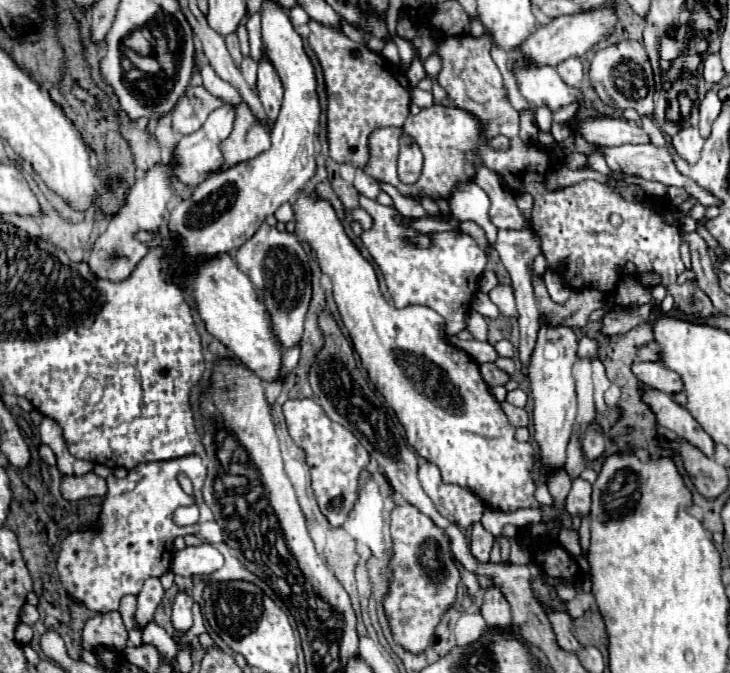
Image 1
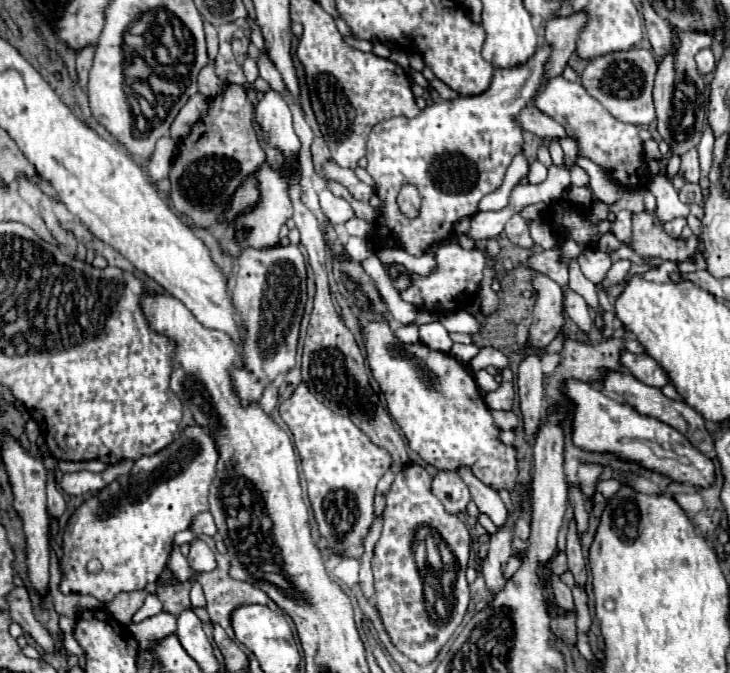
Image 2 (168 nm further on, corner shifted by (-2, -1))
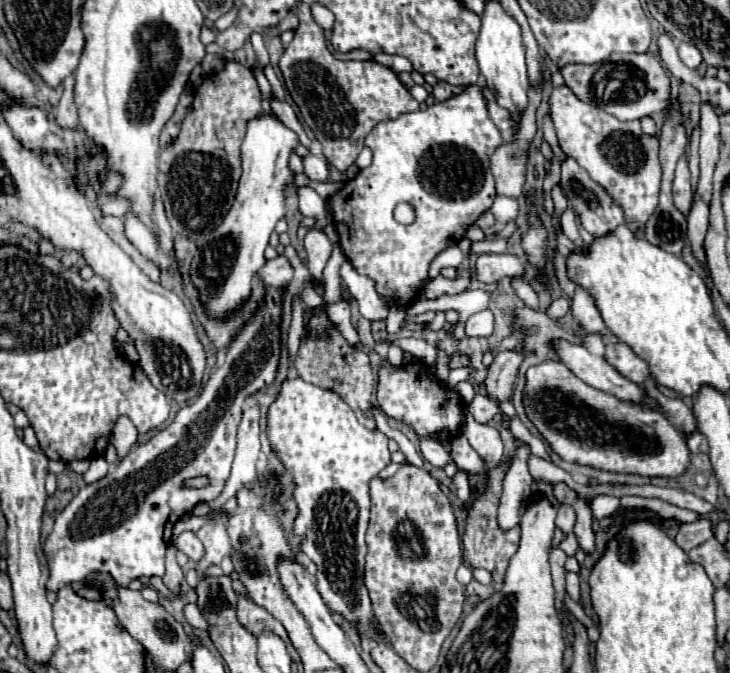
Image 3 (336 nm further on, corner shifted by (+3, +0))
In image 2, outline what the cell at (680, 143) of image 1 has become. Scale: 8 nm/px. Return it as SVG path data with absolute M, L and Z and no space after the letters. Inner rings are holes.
M690 150L682 156L682 166L680 166L680 174L684 176L686 182L698 182L700 178L700 168L698 168L698 152Z

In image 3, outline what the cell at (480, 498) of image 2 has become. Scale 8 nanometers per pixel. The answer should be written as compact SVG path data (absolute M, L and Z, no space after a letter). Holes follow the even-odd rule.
M419 439L419 447L423 457L433 465L433 467L447 467L447 463L451 461L451 455L445 451L445 447L439 441L429 441L429 439Z

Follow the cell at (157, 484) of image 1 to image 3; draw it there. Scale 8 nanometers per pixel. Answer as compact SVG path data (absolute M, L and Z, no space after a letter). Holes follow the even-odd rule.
M279 255L271 261L267 261L255 275L257 281L265 287L263 303L257 307L257 313L231 337L227 351L219 357L209 381L205 383L201 395L195 403L183 407L173 423L159 431L155 437L151 437L145 443L139 443L131 449L131 453L103 479L97 483L85 485L73 501L61 511L61 515L55 519L55 527L51 535L47 537L43 549L45 559L49 561L49 591L59 591L69 583L83 583L93 589L99 589L89 583L91 573L103 573L111 575L115 585L129 587L133 579L139 577L163 577L165 573L165 549L171 539L173 525L193 511L197 503L213 501L221 495L225 489L225 483L231 473L231 463L235 457L235 445L237 445L237 429L243 415L243 403L247 397L257 393L261 387L267 387L277 377L279 367L279 353L281 353L281 313L283 313L283 289L293 279L293 267L285 255ZM193 477L207 477L209 483L203 487L189 487L187 479Z

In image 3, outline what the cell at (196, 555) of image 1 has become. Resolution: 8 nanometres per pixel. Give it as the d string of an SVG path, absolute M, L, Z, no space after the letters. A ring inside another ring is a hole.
M185 531L185 533L181 533L179 535L179 539L175 541L175 547L179 549L179 551L183 551L191 561L201 561L201 557L205 555L205 547L203 547L203 543L199 541L199 537L195 535L195 533L189 533L189 531Z

